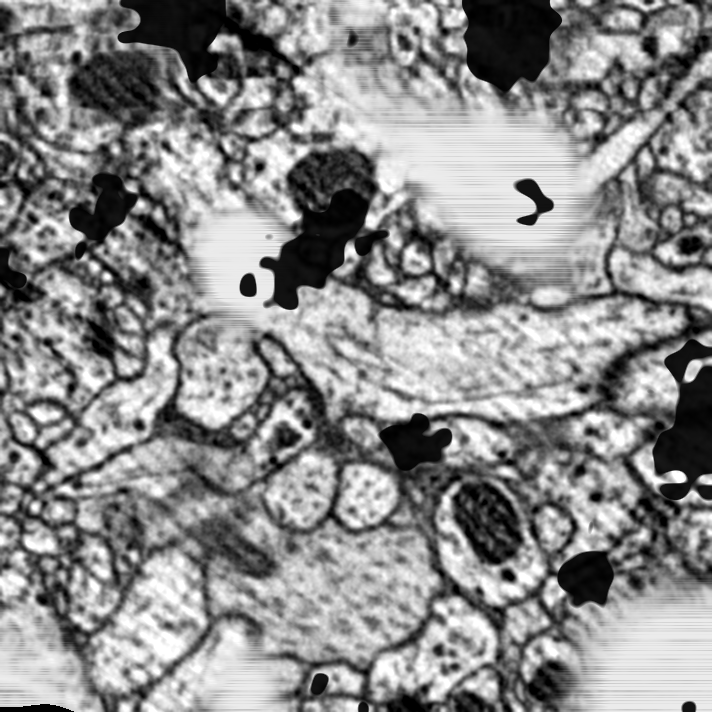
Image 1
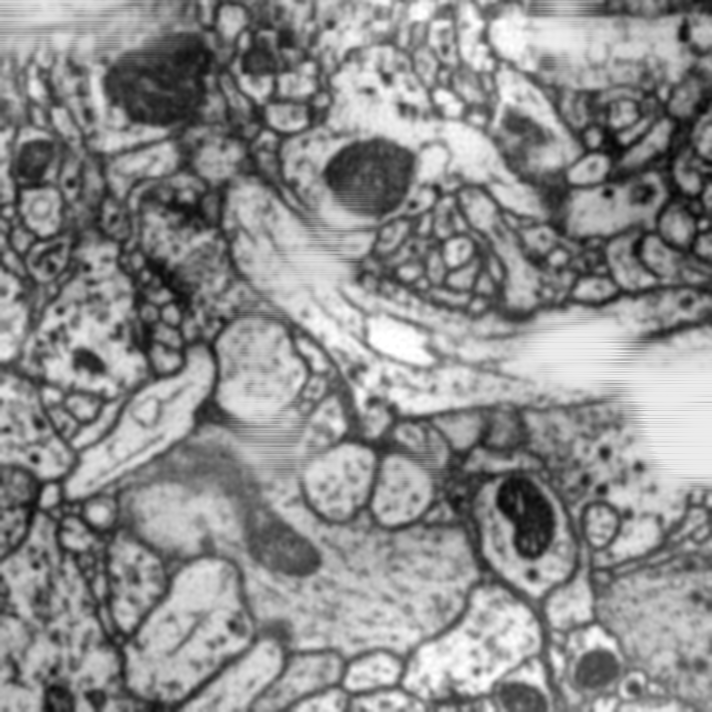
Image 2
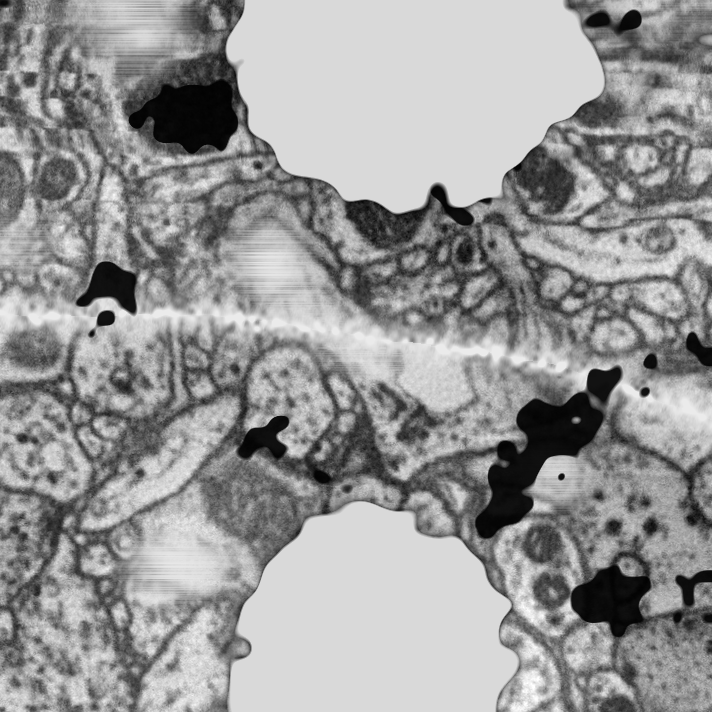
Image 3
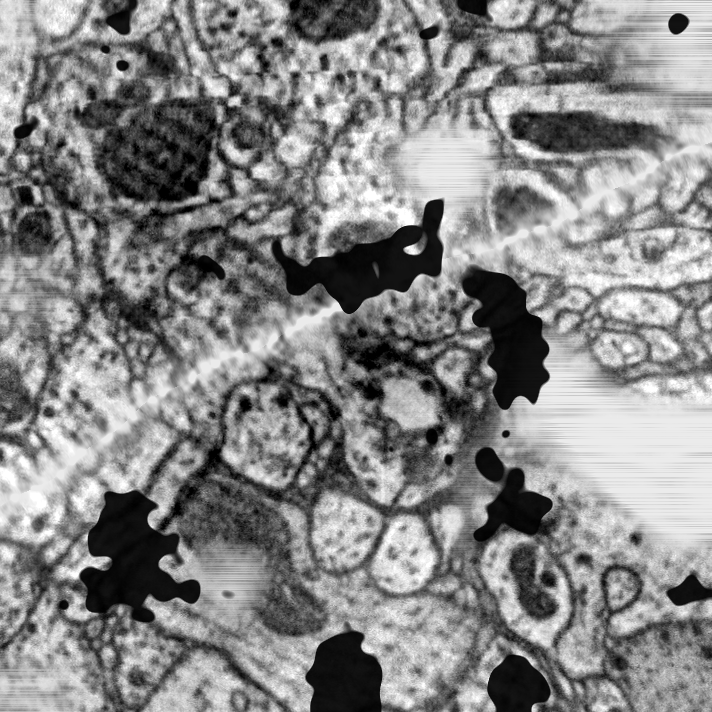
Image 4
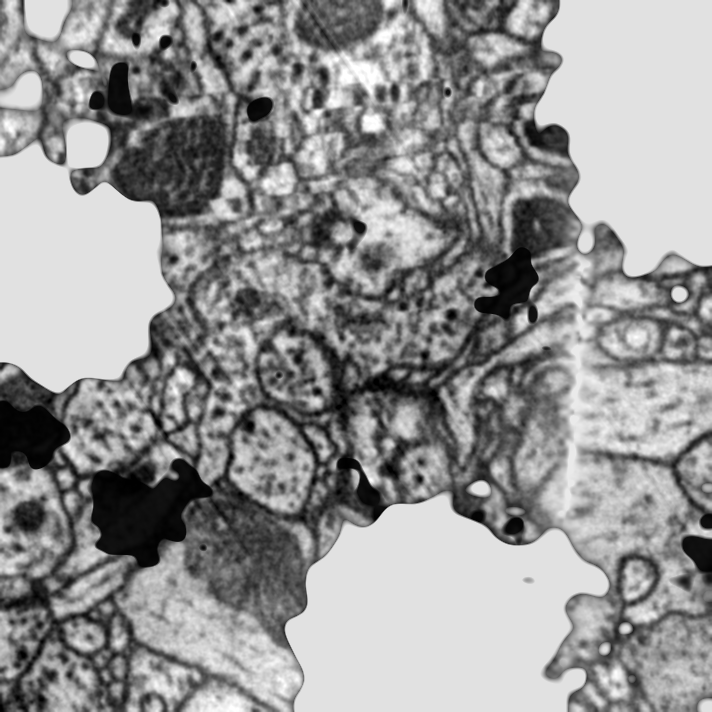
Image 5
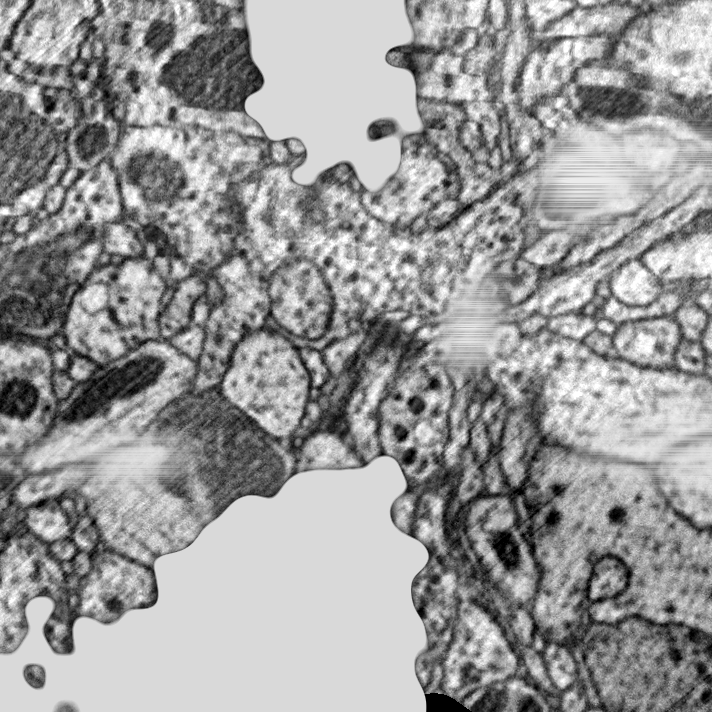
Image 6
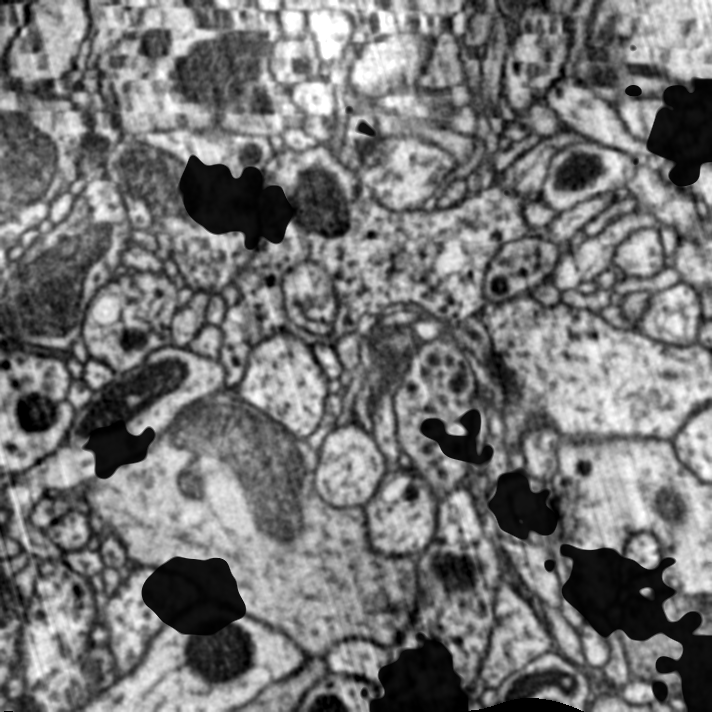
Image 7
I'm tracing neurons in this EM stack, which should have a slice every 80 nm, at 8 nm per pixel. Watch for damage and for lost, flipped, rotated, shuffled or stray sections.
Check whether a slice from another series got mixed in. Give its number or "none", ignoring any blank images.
none

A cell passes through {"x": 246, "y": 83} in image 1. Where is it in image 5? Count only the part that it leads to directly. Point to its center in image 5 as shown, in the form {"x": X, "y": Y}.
{"x": 315, "y": 158}

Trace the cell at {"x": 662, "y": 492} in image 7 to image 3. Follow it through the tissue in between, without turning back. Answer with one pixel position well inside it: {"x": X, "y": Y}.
{"x": 623, "y": 502}

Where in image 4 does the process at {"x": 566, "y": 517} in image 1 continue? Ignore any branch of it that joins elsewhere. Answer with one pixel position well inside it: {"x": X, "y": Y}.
{"x": 621, "y": 588}

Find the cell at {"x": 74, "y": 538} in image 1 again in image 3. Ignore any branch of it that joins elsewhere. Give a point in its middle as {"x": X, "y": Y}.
{"x": 97, "y": 560}

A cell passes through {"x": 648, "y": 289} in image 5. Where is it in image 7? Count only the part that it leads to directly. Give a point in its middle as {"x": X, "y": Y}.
{"x": 641, "y": 255}

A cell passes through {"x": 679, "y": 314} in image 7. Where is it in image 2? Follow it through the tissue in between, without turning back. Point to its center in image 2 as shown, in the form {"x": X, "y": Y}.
{"x": 590, "y": 288}

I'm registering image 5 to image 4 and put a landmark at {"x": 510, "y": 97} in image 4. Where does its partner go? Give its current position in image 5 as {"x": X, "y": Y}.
{"x": 520, "y": 103}

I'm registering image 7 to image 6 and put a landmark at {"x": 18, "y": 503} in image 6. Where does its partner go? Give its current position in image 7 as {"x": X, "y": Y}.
{"x": 46, "y": 519}

